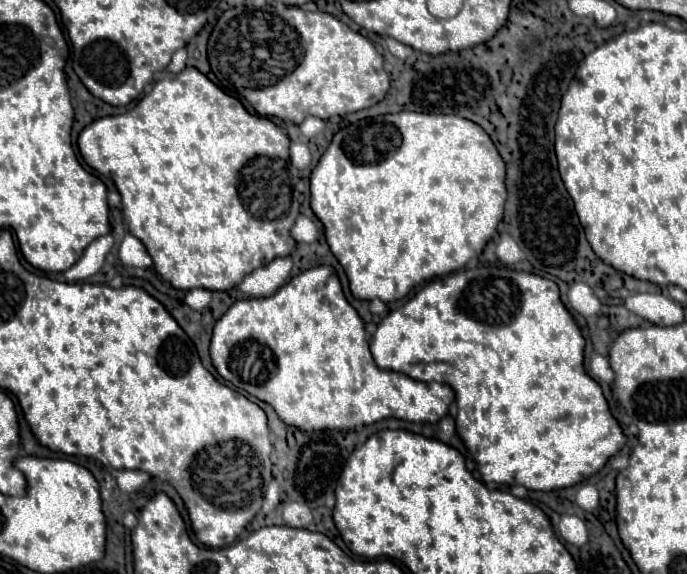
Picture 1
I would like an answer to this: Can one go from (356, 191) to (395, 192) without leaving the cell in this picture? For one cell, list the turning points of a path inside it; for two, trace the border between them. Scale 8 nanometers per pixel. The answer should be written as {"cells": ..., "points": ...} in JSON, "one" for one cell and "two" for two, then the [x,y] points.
{"cells":"one","points":[[357,194]]}

